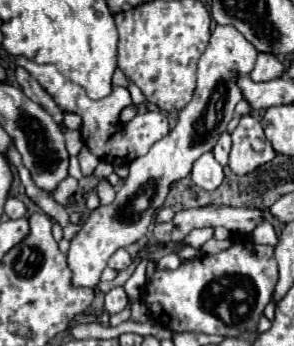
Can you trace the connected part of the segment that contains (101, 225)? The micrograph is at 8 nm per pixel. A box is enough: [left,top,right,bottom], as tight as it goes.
[67,25,257,287]

